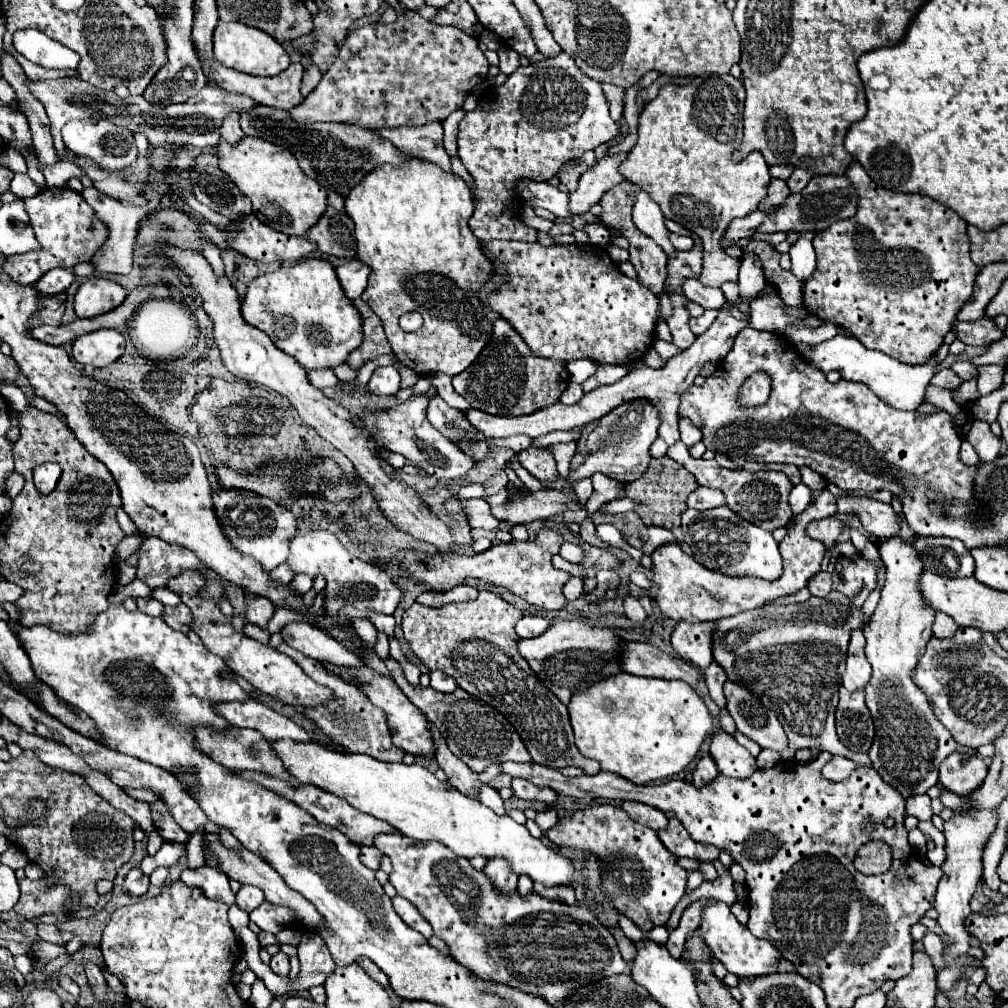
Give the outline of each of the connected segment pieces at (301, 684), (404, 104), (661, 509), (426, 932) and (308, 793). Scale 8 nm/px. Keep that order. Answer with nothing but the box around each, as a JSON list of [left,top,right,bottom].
[[168,573,334,707],[290,11,488,129],[626,457,698,531],[392,895,432,939],[240,773,402,845]]

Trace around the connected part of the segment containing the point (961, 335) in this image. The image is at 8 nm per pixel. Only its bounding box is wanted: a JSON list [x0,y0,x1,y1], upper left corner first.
[954,317,1004,347]

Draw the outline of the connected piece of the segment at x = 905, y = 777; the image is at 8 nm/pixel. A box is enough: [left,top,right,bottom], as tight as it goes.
[864,537,962,799]

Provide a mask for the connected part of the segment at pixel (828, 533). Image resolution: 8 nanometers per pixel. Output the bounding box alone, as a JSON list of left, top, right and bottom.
[808,515,846,571]

